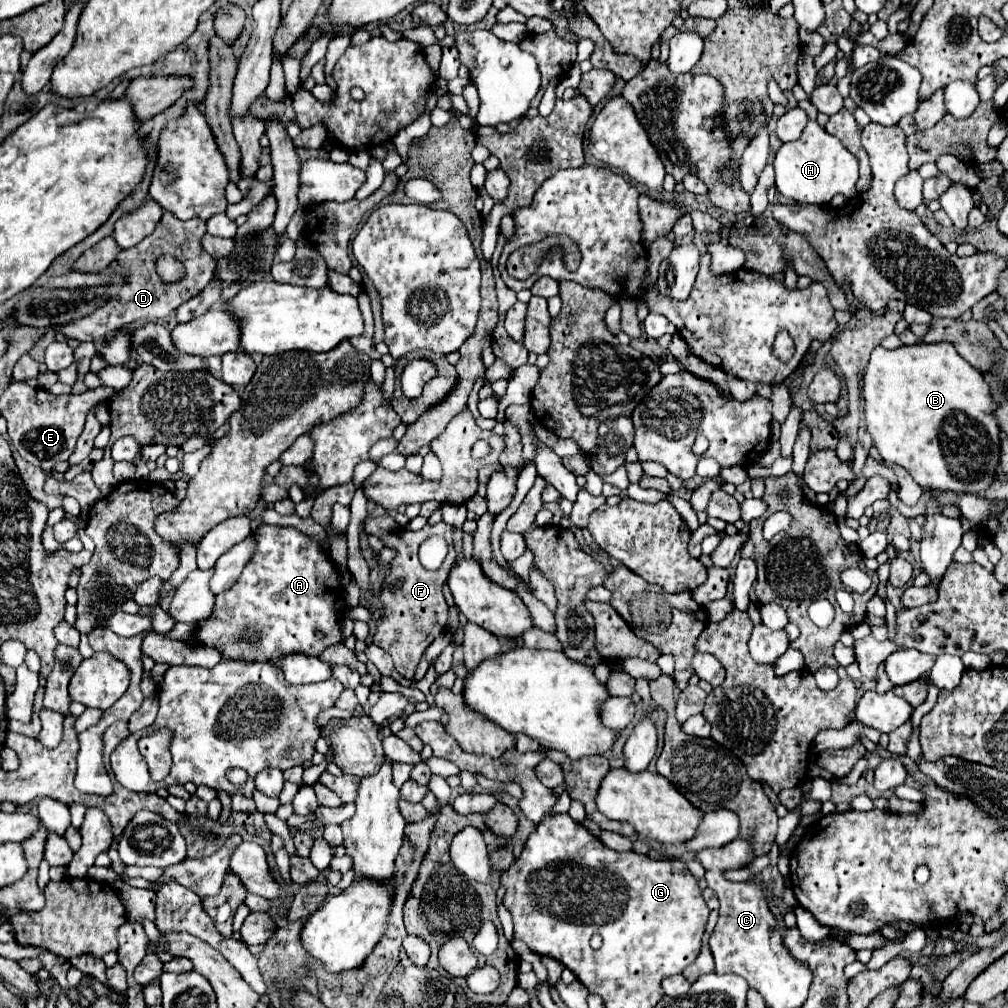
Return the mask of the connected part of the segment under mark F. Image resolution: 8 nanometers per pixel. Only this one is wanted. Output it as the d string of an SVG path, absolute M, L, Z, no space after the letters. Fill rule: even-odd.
M441 521L437 525L425 525L419 531L397 529L395 533L383 537L383 541L387 547L397 549L397 557L391 561L391 573L387 575L387 579L383 583L381 601L385 607L385 617L377 625L377 631L373 635L373 643L377 647L385 649L393 657L393 663L395 663L395 669L399 675L403 675L405 679L411 679L415 675L415 669L417 669L425 649L447 629L449 607L447 607L447 601L441 593L441 587L443 587L447 573L449 573L449 567L455 559L451 525ZM433 535L439 535L447 541L449 553L439 569L429 571L421 565L417 553L419 553L419 545Z

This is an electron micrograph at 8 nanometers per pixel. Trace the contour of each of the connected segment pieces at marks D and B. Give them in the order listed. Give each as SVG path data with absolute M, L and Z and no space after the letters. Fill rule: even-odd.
M163 211L163 217L157 223L153 235L145 237L135 247L119 253L117 263L121 263L121 271L129 271L131 275L129 275L125 287L119 291L117 299L109 299L109 303L105 307L97 309L93 315L89 315L85 319L67 323L63 327L63 335L71 337L71 339L79 339L79 341L97 341L97 339L105 337L107 333L121 329L127 323L163 319L183 303L183 293L187 293L189 297L201 293L203 287L213 279L213 269L215 269L215 259L201 247L201 237L205 233L207 233L205 221L201 221L201 219L181 221L171 211ZM163 253L173 255L183 265L185 273L189 273L189 281L183 279L177 283L165 283L159 277L155 267L157 267L157 259Z
M917 343L911 347L871 351L867 373L863 375L863 401L867 433L873 439L885 463L901 465L909 475L929 489L951 489L965 493L979 493L995 479L999 463L1001 431L993 419L995 403L989 401L989 385L983 381L979 369L961 359L949 343Z

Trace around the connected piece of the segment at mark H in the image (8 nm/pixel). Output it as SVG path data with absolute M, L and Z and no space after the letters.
M809 121L801 137L787 141L775 153L775 187L779 195L795 199L797 203L827 205L837 193L847 197L857 195L855 183L859 179L859 159L847 151L837 137L831 137L817 121Z

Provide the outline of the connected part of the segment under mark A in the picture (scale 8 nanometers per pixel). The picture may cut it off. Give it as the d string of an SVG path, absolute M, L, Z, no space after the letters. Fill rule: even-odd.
M261 523L255 531L253 531L253 539L255 539L255 553L253 557L247 561L241 577L237 579L237 583L219 593L215 597L215 607L213 607L213 613L211 617L203 619L197 623L195 631L193 631L193 641L199 645L199 647L213 647L213 649L219 649L221 657L223 659L237 659L237 661L249 661L249 663L279 663L283 657L287 655L309 655L309 657L319 657L323 653L323 649L327 649L329 645L335 645L341 641L341 615L343 615L343 607L347 607L347 601L345 601L345 587L341 585L341 575L339 575L339 569L335 565L335 561L331 559L331 555L315 541L311 539L309 535L305 533L299 533L295 527L283 527L283 525L269 525L269 523ZM315 631L323 631L325 633L325 639L317 639L315 637Z

